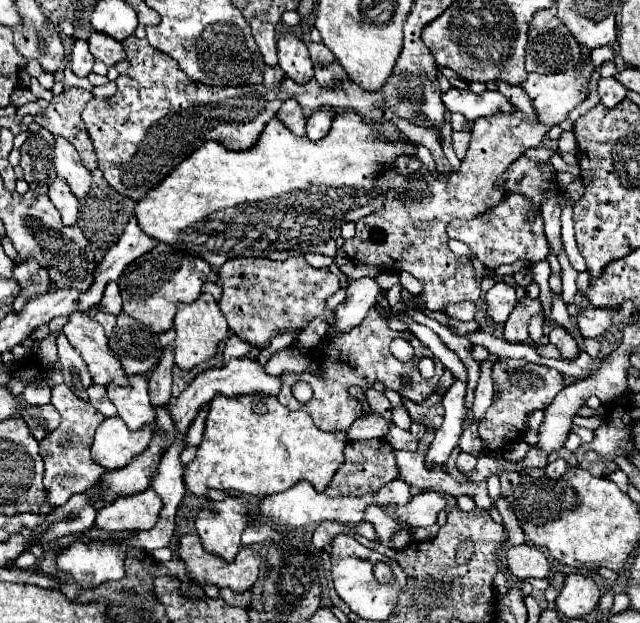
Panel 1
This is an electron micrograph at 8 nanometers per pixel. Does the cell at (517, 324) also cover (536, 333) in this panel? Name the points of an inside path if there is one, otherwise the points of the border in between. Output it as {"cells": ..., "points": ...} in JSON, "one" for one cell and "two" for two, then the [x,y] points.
{"cells":"two","points":[[529,338],[528,323],[530,317],[534,316],[536,313],[541,313],[542,315],[545,315]]}

